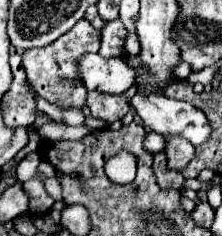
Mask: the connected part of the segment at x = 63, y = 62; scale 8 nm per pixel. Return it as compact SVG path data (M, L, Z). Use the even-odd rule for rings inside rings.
M81 19L75 23L75 27L71 31L67 31L63 37L59 37L59 41L53 41L53 45L45 45L39 49L27 49L23 53L23 65L25 65L25 73L27 79L33 83L33 87L37 89L37 93L61 107L71 107L71 109L83 109L87 105L87 91L85 89L77 89L73 91L73 95L65 101L55 101L55 97L51 97L51 93L47 91L47 87L51 87L57 79L67 77L67 79L79 79L79 67L77 61L85 55L85 53L97 53L99 51L99 33L95 33L95 29L89 25L87 19Z

